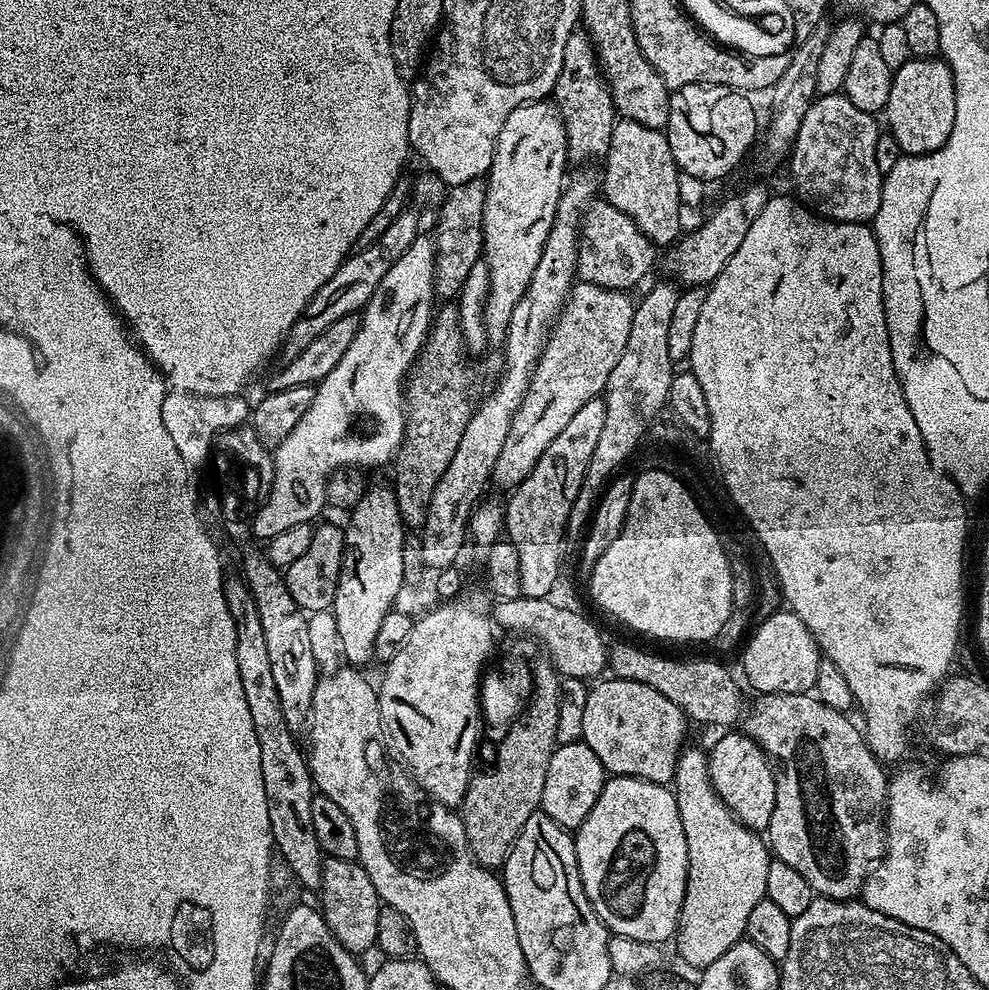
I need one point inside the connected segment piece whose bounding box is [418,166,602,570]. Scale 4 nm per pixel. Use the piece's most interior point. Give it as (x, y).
(457, 494)

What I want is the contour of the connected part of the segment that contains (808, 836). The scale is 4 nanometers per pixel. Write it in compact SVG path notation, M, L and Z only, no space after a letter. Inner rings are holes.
M769 692L767 694L760 694L755 697L757 700L753 702L751 701L750 707L747 709L746 715L742 720L742 731L745 732L747 736L749 736L754 742L758 742L758 746L766 755L768 755L768 759L772 765L772 773L776 776L776 793L774 794L774 802L776 805L774 806L774 814L770 814L770 822L768 823L766 829L766 843L770 849L771 855L775 857L775 859L781 860L782 862L786 862L786 866L794 866L794 870L798 870L798 874L802 874L802 878L806 878L806 882L810 882L810 886L812 887L813 893L819 894L821 896L828 896L831 900L851 900L853 898L859 897L861 895L862 889L864 887L864 882L868 878L868 874L870 869L885 855L886 852L886 805L888 803L888 782L889 777L884 776L884 771L886 771L885 765L881 763L881 761L876 759L876 755L868 749L868 741L865 740L863 731L858 727L857 721L856 724L851 720L851 715L845 714L843 712L839 712L838 710L834 710L830 706L826 706L825 704L818 699L815 694L809 694L806 692Z

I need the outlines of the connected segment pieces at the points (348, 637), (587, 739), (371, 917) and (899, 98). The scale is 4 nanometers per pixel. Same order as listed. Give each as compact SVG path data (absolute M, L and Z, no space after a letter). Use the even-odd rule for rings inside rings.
M384 484L369 487L355 507L348 526L343 529L344 560L341 562L336 596L330 607L336 615L336 632L340 635L340 648L349 665L364 666L375 657L374 638L382 618L393 611L393 604L403 585L402 552L406 541L406 525L400 513L395 491Z
M601 679L588 689L582 717L583 743L598 754L605 773L637 776L655 784L671 785L678 758L685 747L684 731L690 727L684 711L666 694L633 680Z
M325 857L323 864L323 880L320 883L320 909L324 915L324 921L330 926L332 932L344 948L360 956L361 953L375 947L378 932L378 914L382 907L382 901L370 876L359 864L359 861L346 859L334 859Z
M942 58L911 59L892 73L890 98L886 109L892 136L906 156L921 156L938 150L950 138L956 117L954 78Z

